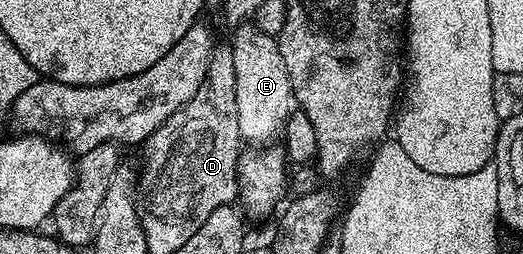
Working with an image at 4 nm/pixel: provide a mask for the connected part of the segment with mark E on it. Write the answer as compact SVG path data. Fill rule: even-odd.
M244 22L234 29L235 37L229 40L233 50L233 74L237 88L237 122L239 123L239 135L251 146L267 146L271 140L283 131L283 124L287 116L293 110L293 97L291 95L291 83L289 82L289 70L285 70L285 62L281 58L281 50L276 37L267 36L254 23Z

